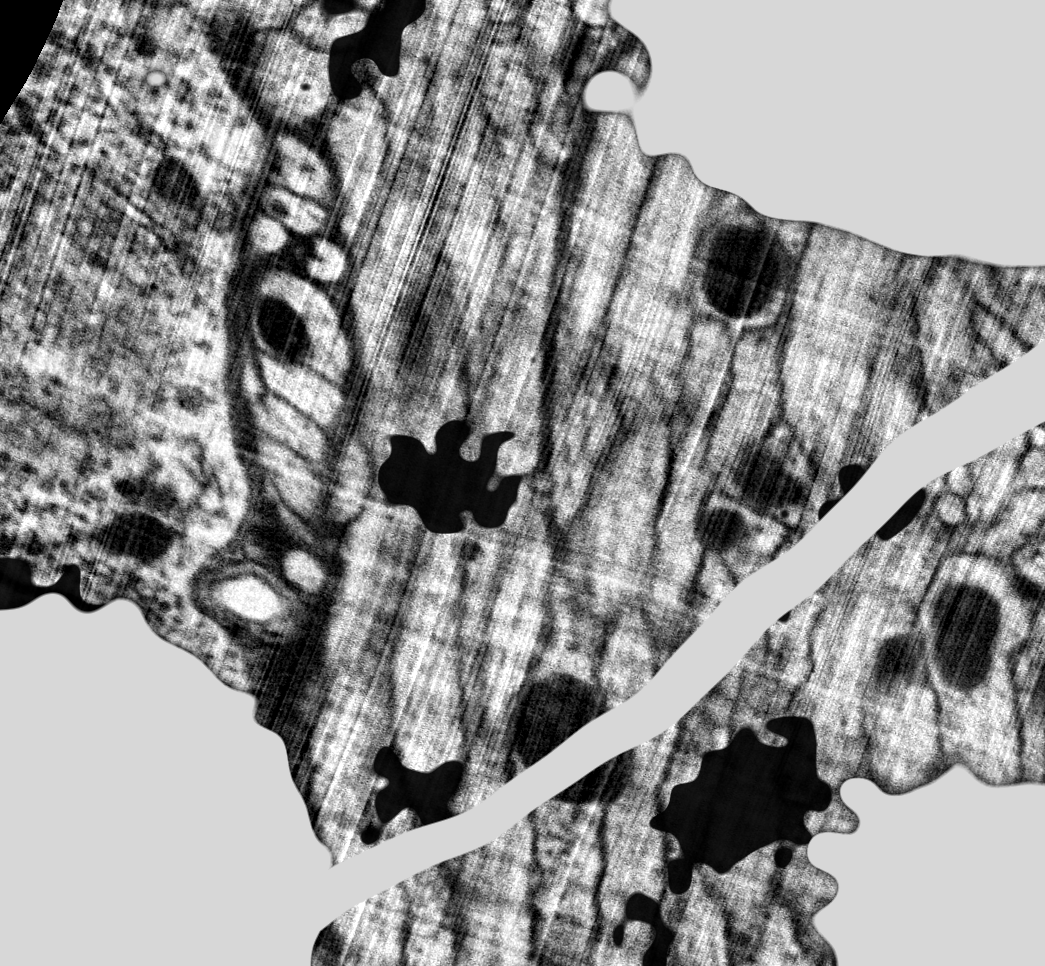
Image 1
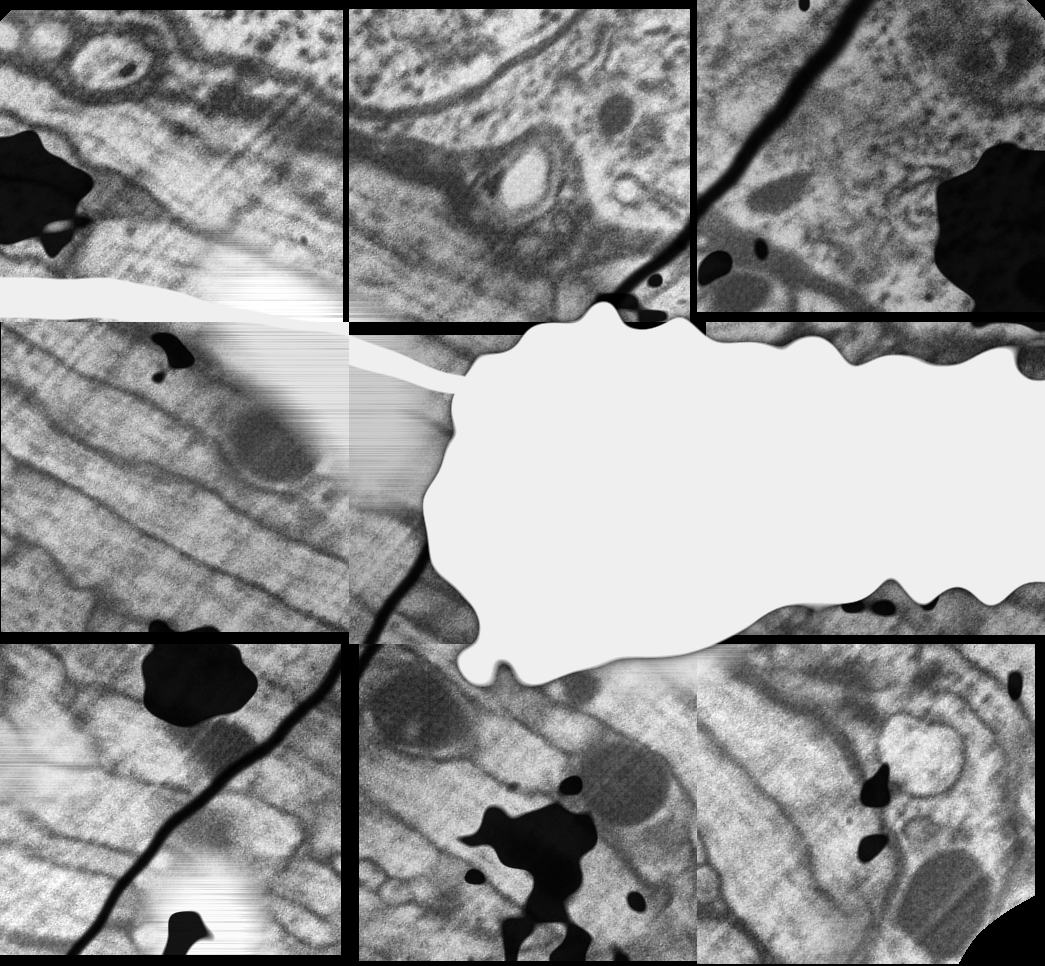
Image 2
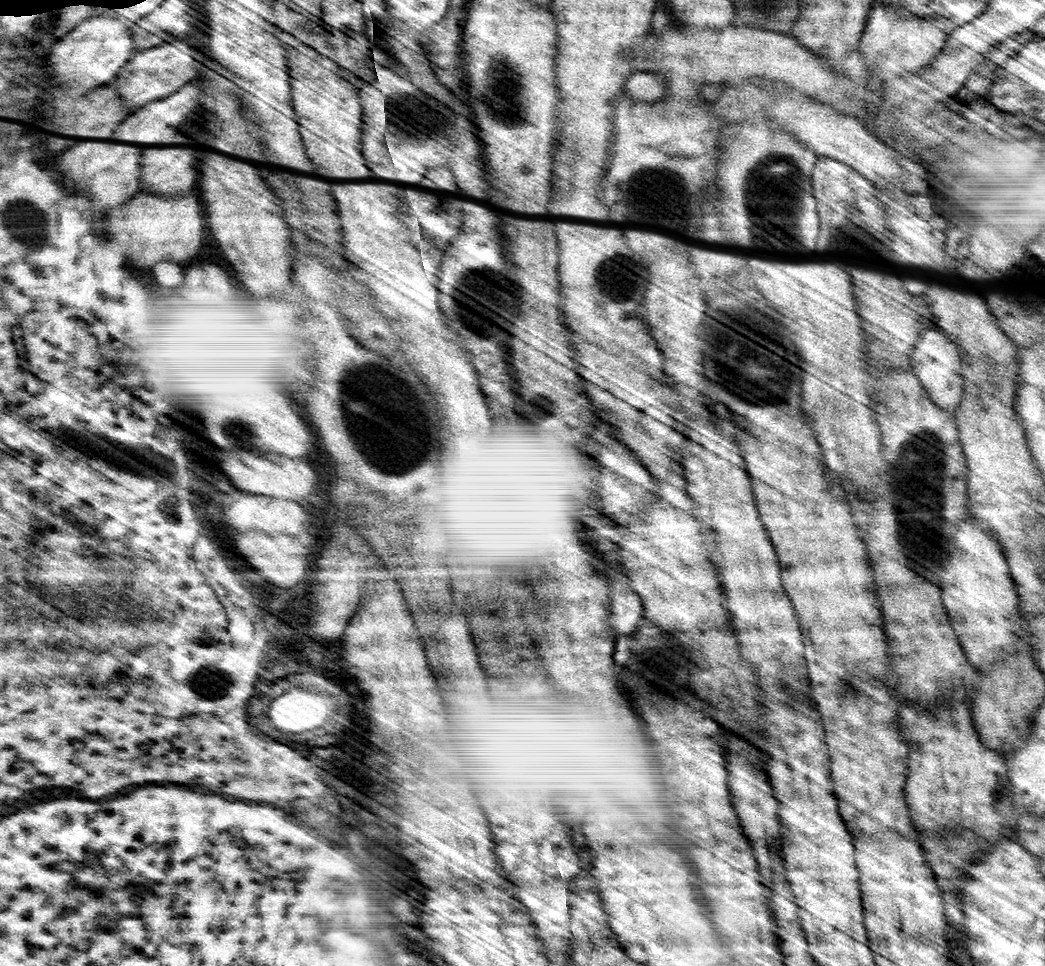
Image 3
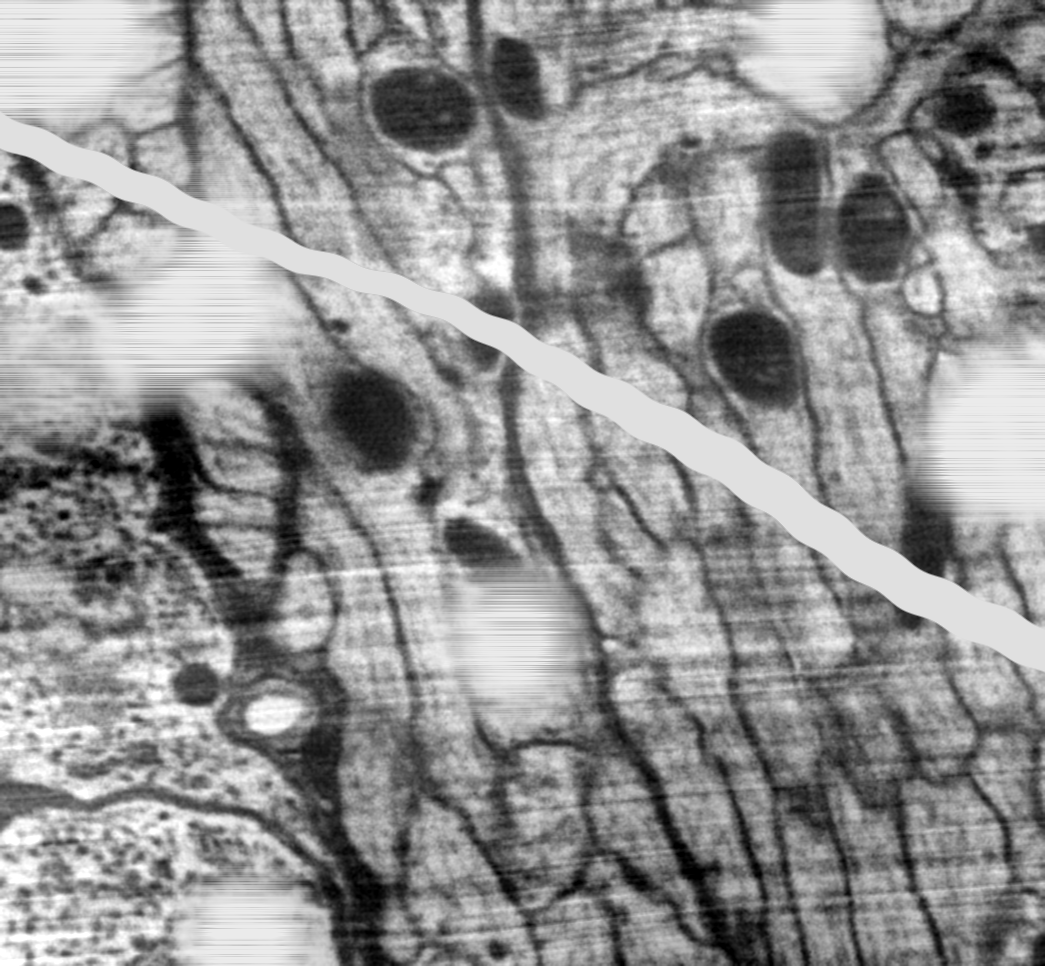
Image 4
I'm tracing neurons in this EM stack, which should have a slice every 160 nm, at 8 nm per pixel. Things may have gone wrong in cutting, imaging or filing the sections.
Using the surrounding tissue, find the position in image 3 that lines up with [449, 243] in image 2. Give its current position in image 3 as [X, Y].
[409, 724]

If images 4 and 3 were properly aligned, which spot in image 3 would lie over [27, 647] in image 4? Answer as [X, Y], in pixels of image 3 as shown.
[41, 637]

